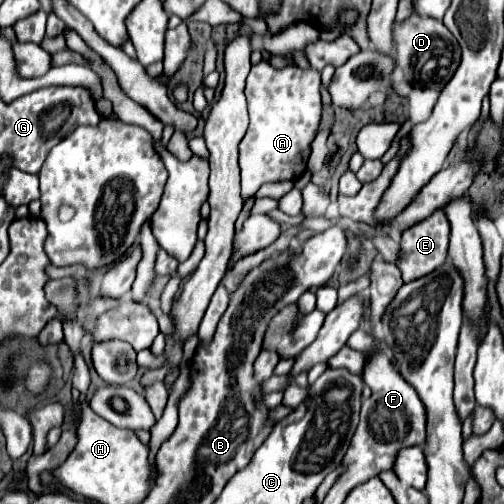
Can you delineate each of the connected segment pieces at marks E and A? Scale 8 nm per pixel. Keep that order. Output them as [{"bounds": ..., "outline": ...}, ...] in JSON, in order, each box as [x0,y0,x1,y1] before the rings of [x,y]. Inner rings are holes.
[{"bounds":[399,210,451,282],"outline":[[[437,210],[421,224],[415,224],[413,228],[403,232],[401,240],[403,256],[399,262],[403,282],[417,280],[445,262],[449,248],[449,234],[451,224],[443,210]]]},{"bounds":[239,60,321,198],"outline":[[[265,60],[251,66],[247,76],[247,104],[249,104],[249,130],[239,144],[241,188],[243,198],[255,196],[265,182],[291,180],[307,170],[311,142],[321,120],[321,92],[319,72],[299,66],[275,70]]]}]

